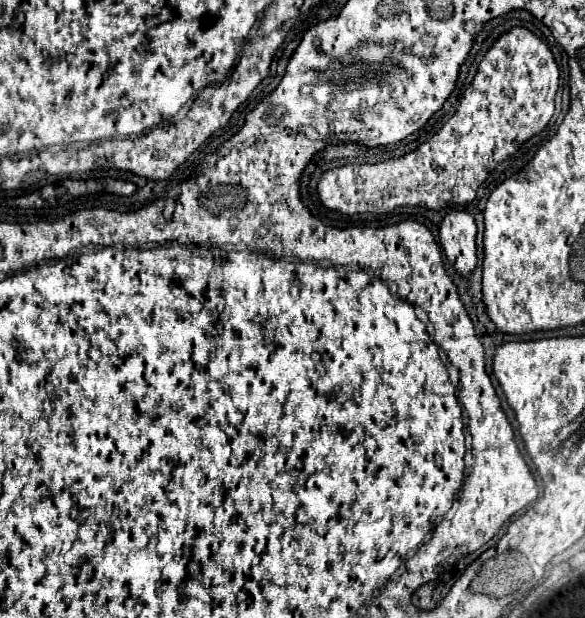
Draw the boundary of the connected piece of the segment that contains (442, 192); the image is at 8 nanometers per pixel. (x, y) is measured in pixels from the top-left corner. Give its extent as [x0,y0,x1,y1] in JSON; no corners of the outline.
[318,27,558,215]

